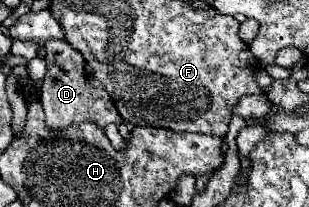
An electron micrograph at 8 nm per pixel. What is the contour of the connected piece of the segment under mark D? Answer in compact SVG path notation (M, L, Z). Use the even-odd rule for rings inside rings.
M55 39L49 41L45 49L47 49L45 55L47 73L41 85L41 105L45 109L45 121L51 131L75 123L95 123L101 129L105 129L109 123L115 125L123 123L113 99L107 95L101 81L95 79L91 67L85 63L81 53L71 49L65 41Z

